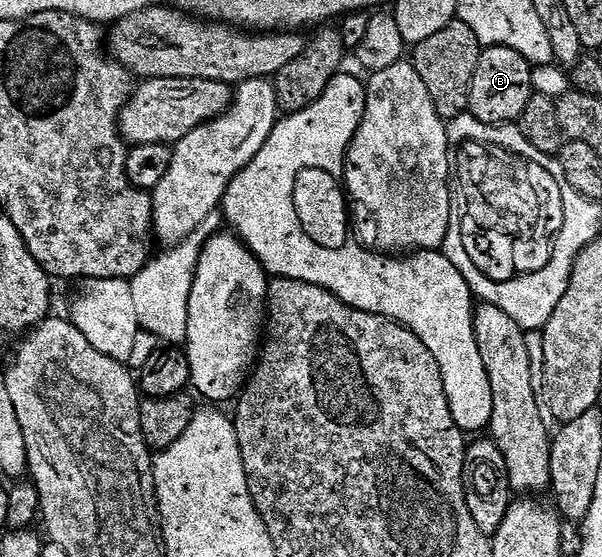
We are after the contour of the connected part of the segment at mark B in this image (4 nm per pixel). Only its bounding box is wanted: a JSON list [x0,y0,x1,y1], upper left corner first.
[468,47,534,124]

